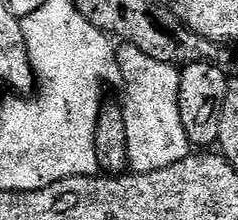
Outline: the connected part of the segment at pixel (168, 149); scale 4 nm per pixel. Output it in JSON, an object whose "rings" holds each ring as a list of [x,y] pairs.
{"rings":[[[121,45],[116,48],[117,70],[119,83],[125,86],[125,92],[119,96],[121,112],[123,113],[123,125],[127,131],[127,157],[129,167],[141,171],[153,171],[156,167],[166,167],[175,160],[182,158],[183,153],[190,150],[191,144],[187,133],[183,129],[183,121],[179,121],[179,81],[180,70],[172,63],[155,61],[155,57],[147,57],[143,49]]]}

